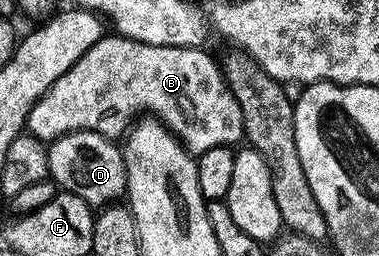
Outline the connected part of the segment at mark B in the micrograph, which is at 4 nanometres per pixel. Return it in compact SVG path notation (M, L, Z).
M117 33L107 34L96 41L96 45L92 45L92 49L88 49L88 53L84 53L84 57L80 57L80 61L76 61L68 73L64 73L64 77L60 77L41 95L30 110L26 127L29 134L43 141L53 141L73 131L95 131L117 140L127 134L131 124L143 113L149 113L164 123L195 157L208 149L241 144L244 139L244 117L232 89L222 76L217 58L213 59L201 46L169 48L165 45L148 45Z

